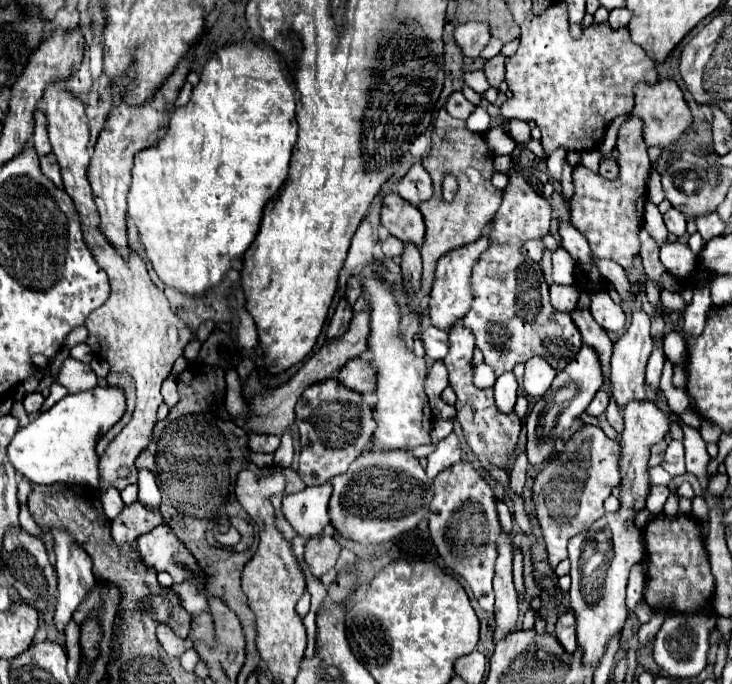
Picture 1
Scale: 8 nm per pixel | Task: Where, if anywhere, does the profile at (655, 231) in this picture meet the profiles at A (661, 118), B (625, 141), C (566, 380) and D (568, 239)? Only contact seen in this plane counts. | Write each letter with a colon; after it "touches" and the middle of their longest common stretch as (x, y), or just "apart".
A: apart
B: touches (644, 213)
C: apart
D: apart

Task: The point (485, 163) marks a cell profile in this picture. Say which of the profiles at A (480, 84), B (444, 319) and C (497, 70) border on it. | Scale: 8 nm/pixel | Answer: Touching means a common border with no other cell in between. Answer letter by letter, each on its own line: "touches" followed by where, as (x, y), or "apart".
A: apart
B: touches (440, 257)
C: apart

